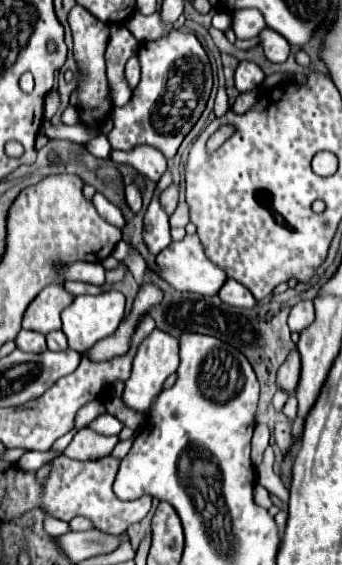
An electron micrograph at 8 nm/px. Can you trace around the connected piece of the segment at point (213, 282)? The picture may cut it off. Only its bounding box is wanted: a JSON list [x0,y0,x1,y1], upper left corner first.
[156,235,226,295]

